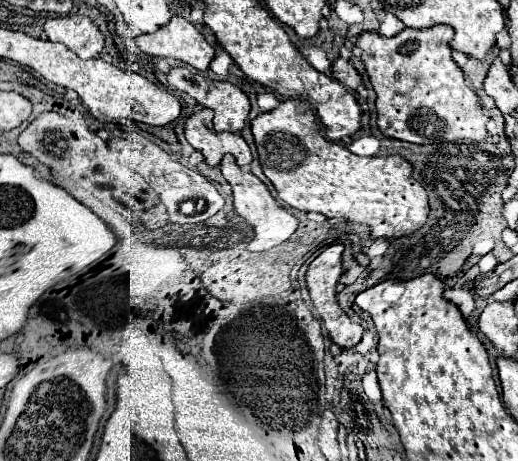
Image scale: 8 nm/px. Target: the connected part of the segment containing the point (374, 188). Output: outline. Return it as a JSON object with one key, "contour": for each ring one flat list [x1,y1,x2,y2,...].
{"contour":[[281,101,273,111,251,121,265,177,273,183,277,197,293,209,315,211,371,227,373,239,391,239,415,233,425,225,429,201,425,189,413,179,413,167,399,155,359,157,347,147,321,135,315,111,307,101]]}

